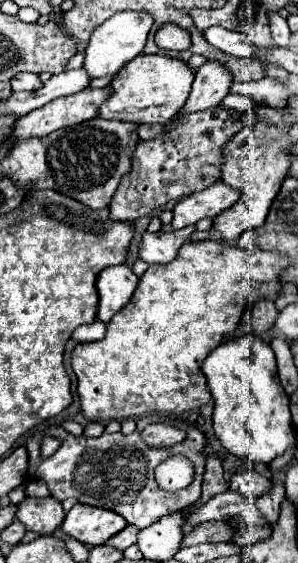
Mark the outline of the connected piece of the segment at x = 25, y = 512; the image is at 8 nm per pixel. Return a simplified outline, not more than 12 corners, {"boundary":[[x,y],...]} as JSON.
{"boundary":[[27,498],[17,520],[41,536],[65,520],[59,500]]}

